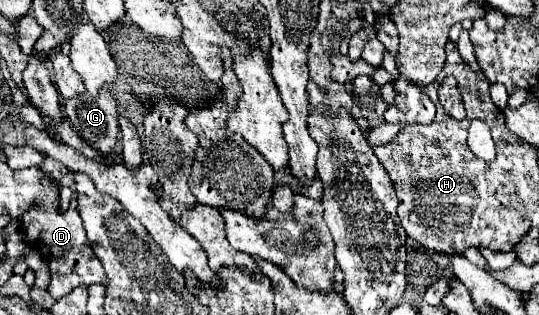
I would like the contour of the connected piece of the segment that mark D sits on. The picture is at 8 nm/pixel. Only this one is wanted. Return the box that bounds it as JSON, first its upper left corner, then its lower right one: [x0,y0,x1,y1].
[20,159,104,297]

